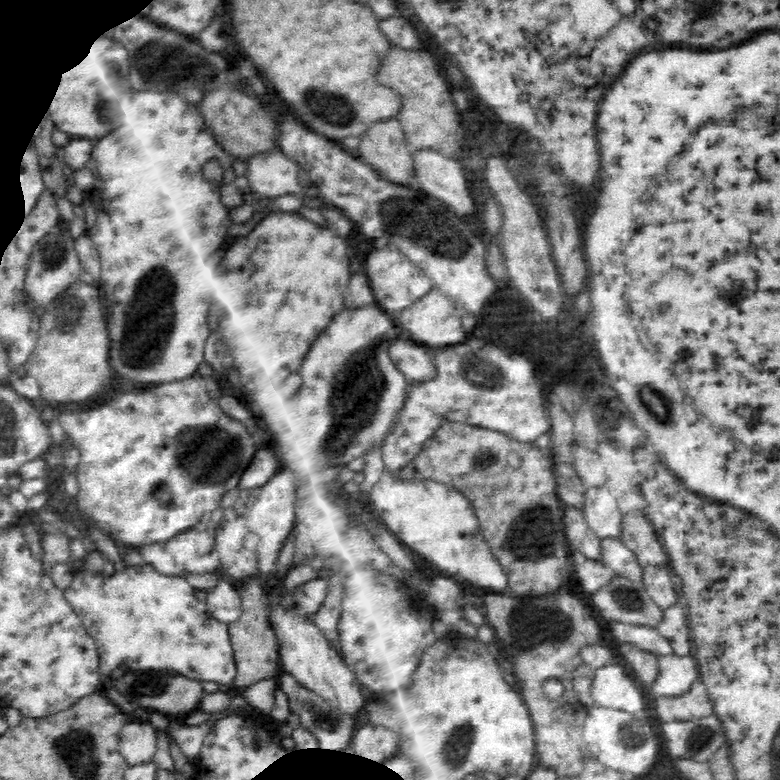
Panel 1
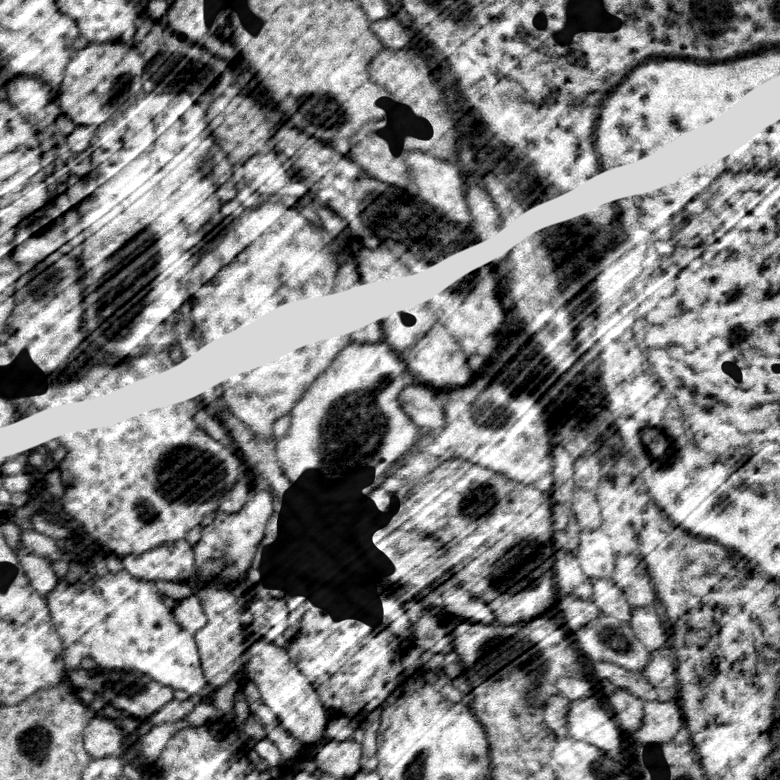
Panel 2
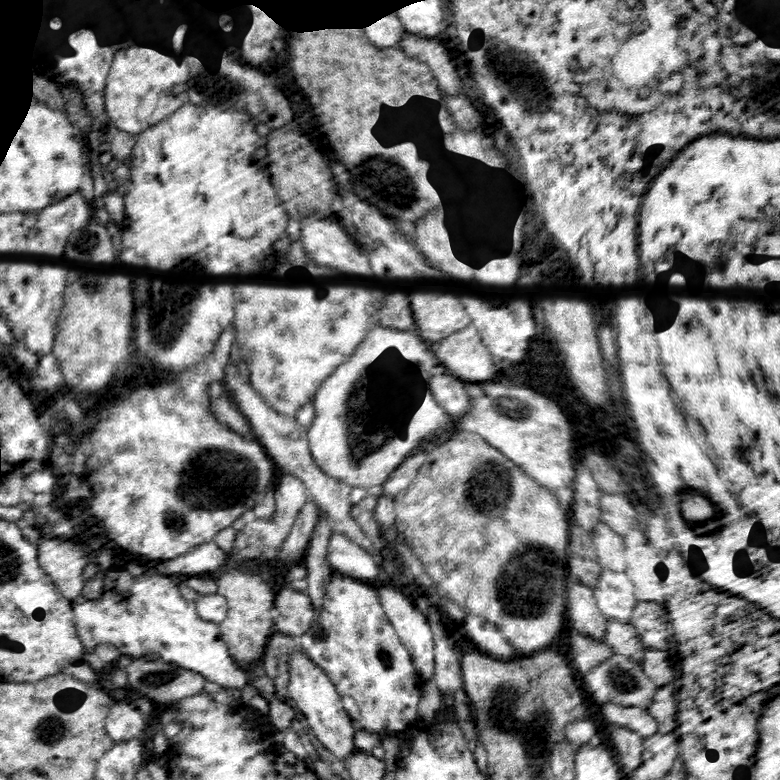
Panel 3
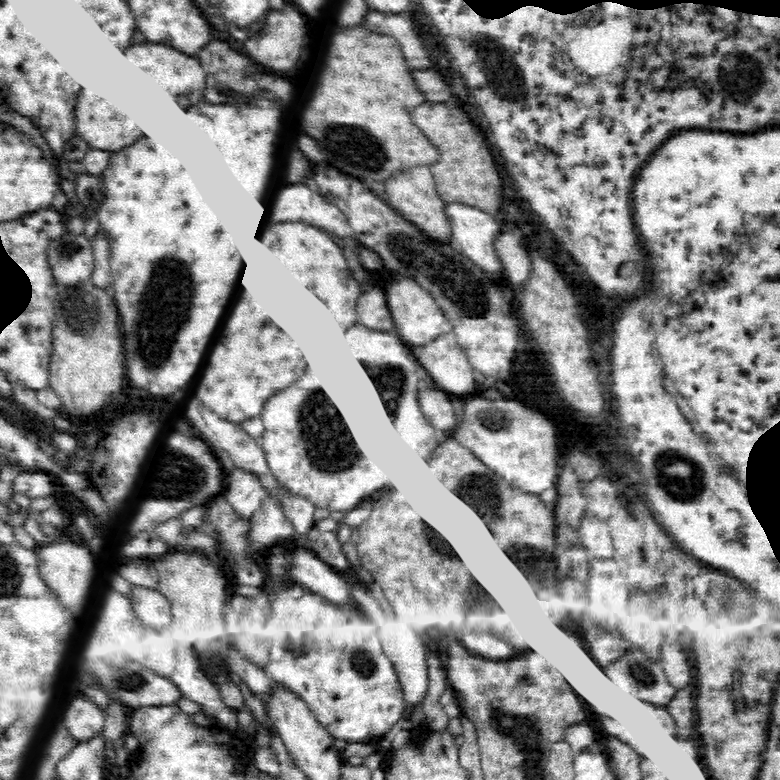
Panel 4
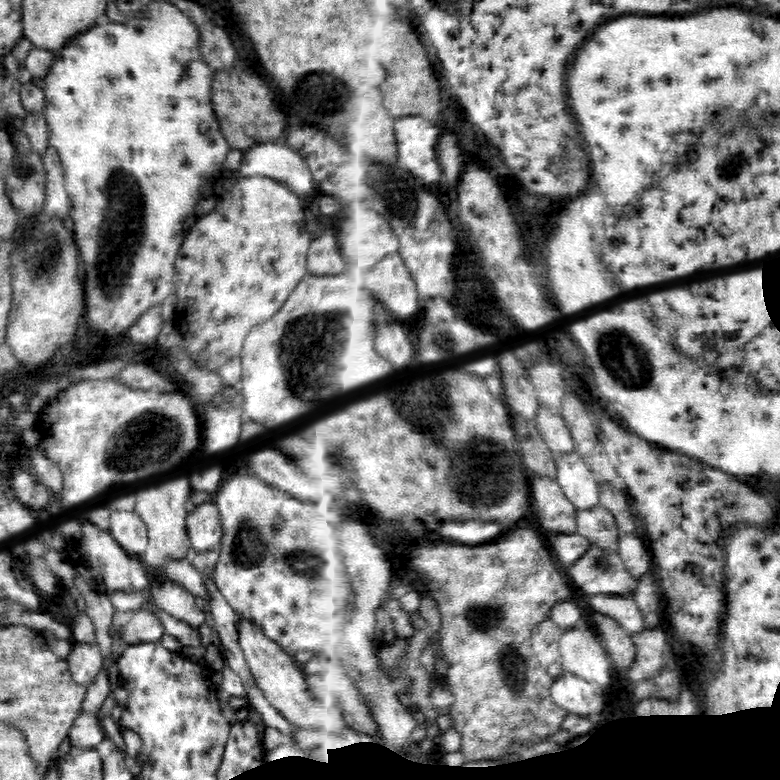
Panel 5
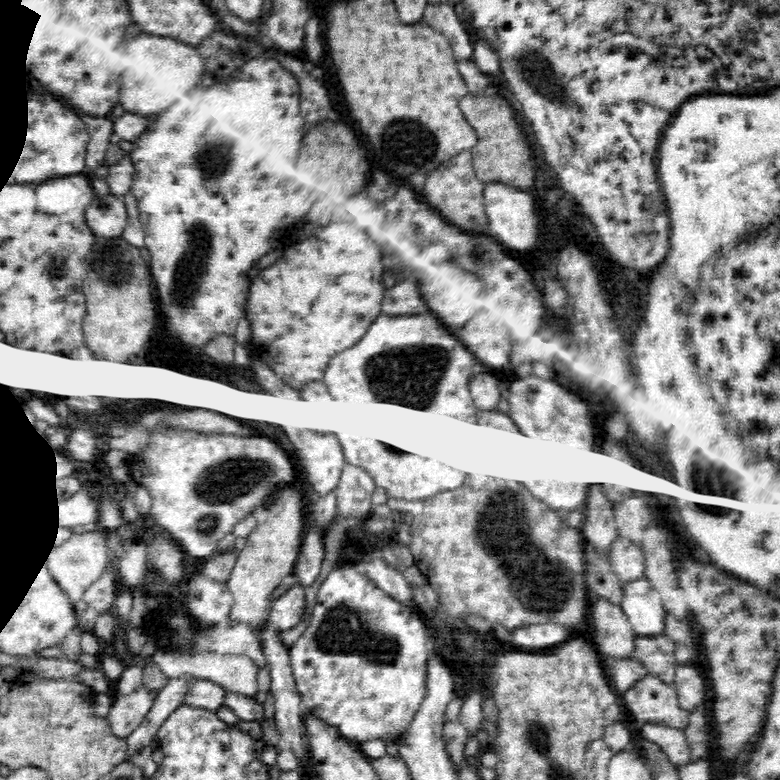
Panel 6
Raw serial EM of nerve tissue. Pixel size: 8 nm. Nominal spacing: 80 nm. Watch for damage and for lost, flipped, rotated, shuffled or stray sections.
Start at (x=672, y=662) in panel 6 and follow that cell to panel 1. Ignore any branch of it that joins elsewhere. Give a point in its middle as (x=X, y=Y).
(x=620, y=559)

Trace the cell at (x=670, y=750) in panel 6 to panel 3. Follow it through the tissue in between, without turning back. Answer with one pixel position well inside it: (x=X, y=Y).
(x=636, y=719)

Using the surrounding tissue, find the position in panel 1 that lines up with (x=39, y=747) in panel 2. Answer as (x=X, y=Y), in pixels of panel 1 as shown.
(x=77, y=751)

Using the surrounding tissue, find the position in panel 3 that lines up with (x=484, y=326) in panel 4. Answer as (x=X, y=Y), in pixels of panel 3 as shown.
(x=507, y=317)

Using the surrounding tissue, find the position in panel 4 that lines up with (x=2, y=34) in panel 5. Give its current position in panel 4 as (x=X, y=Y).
(x=57, y=129)

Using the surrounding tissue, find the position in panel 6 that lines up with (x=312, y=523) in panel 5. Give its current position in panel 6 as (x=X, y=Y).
(x=397, y=620)

